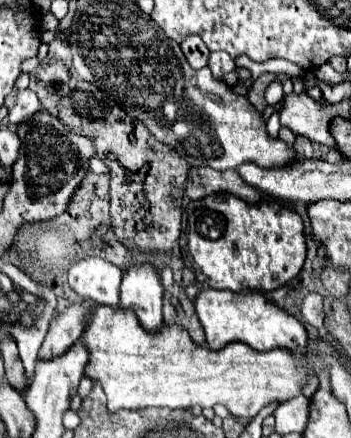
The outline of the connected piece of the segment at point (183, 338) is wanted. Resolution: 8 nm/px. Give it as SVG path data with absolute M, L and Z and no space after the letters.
M97 305L83 331L83 341L91 353L91 359L85 367L85 375L89 375L93 381L101 381L103 391L107 395L109 411L143 407L213 407L221 403L231 411L231 415L239 419L251 419L271 401L287 401L301 395L301 385L305 383L305 377L313 373L311 353L307 353L305 357L295 357L285 349L259 353L239 341L227 343L225 347L215 351L207 345L197 345L181 325L163 323L159 331L147 331L139 323L135 313L125 311L121 307Z

